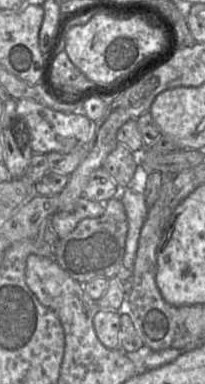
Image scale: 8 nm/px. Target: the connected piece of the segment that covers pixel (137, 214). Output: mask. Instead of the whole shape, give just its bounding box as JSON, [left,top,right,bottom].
[120,188,148,270]

